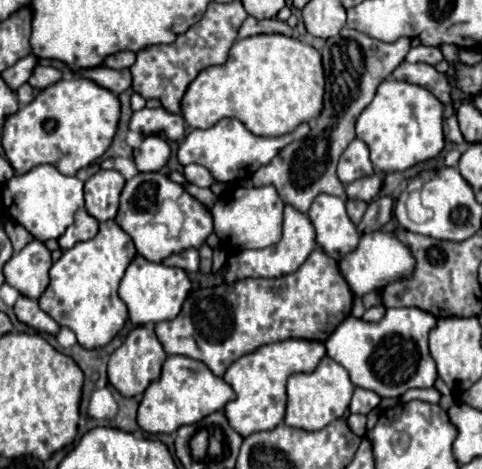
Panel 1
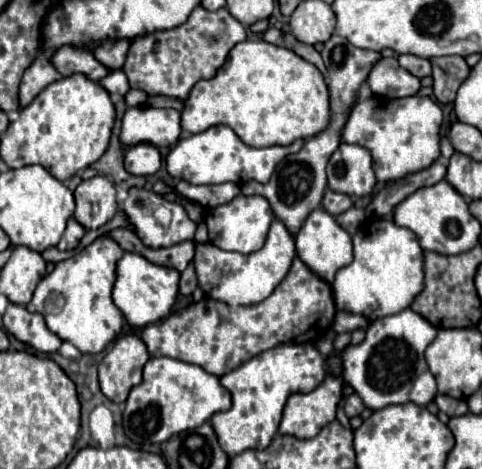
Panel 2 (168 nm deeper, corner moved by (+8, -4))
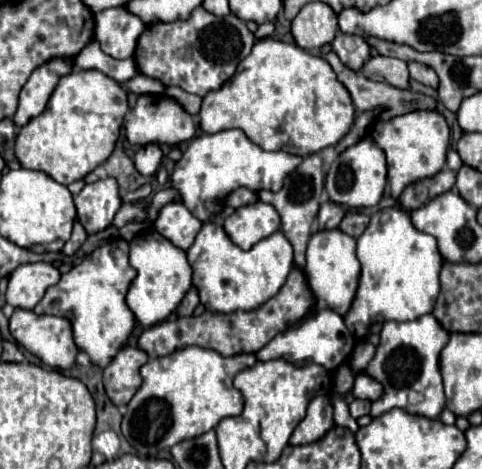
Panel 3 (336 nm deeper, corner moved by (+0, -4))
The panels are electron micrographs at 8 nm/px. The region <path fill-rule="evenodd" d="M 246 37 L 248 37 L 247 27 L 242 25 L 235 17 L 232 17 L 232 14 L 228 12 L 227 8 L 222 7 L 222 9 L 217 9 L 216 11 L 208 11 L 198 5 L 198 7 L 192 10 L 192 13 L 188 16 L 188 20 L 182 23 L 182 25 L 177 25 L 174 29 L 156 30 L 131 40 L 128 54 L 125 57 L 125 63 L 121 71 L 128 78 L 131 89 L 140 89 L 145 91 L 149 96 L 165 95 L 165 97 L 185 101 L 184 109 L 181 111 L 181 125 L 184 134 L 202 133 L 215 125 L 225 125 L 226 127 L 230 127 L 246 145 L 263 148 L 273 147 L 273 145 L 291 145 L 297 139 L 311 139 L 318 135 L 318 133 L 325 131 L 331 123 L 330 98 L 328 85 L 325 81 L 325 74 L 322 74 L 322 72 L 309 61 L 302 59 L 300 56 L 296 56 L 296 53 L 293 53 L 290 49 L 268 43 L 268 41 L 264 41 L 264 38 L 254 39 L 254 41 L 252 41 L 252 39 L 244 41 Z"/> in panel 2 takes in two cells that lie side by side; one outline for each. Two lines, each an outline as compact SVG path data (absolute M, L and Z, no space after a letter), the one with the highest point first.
M198 5L182 25L131 40L121 71L128 78L131 89L140 89L149 96L165 95L185 101L198 81L216 76L233 47L246 37L247 27L232 17L227 8L208 11Z
M263 39L241 41L228 54L225 65L213 79L200 80L185 99L181 111L184 134L202 133L215 125L230 127L241 141L256 148L291 145L297 139L307 140L322 133L331 123L331 107L325 74L296 53Z

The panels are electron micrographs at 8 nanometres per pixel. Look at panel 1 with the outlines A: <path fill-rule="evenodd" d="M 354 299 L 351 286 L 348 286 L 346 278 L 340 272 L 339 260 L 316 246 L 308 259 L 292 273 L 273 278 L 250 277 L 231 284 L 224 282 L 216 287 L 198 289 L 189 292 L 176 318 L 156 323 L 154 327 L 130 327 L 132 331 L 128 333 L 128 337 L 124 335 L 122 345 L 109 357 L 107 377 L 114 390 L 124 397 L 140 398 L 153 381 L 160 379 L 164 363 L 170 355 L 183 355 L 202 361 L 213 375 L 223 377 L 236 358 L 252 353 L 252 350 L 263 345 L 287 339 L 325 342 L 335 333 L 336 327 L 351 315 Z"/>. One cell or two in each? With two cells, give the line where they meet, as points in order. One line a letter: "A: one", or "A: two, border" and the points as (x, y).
A: two, border (154, 327), (155, 335), (168, 355)

